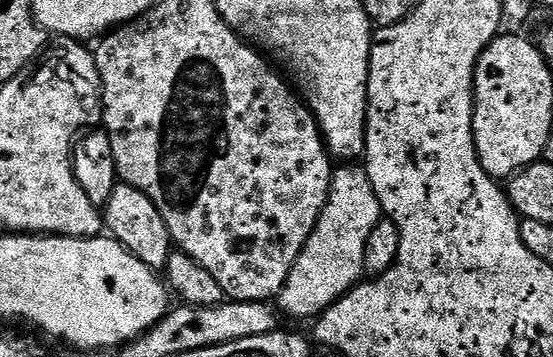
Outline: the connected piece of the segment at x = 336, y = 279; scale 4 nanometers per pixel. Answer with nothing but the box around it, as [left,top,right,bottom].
[278,164,381,318]

